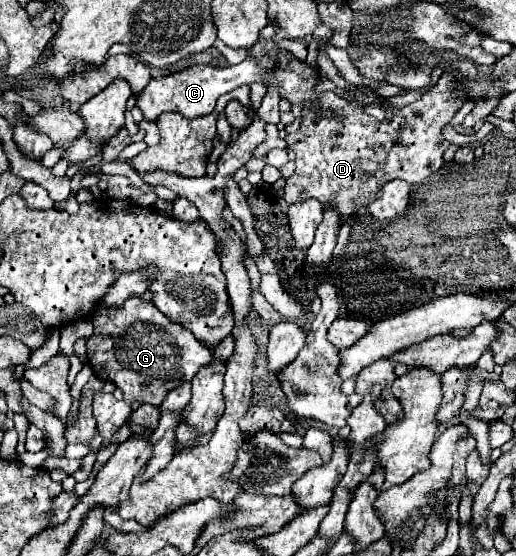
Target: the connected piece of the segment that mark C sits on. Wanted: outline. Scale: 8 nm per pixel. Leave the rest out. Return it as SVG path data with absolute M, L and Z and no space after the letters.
M245 58L241 64L227 66L227 68L195 64L195 66L189 66L189 70L173 72L165 78L153 78L149 82L149 86L145 86L145 90L141 92L141 98L137 98L137 106L141 108L145 118L151 118L151 120L163 112L181 112L185 118L201 118L201 116L207 116L213 112L215 100L221 94L231 92L241 84L253 84L257 74L261 70L269 70L269 66L273 66L273 62L257 64L257 62L253 62L253 58Z

